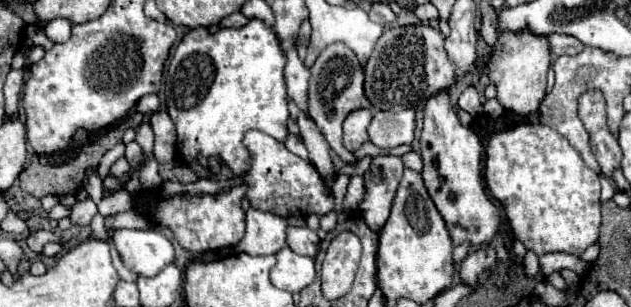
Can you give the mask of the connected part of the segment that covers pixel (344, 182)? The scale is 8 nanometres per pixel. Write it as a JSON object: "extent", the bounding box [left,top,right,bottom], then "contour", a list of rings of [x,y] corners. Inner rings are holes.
{"extent":[332,177,351,213],"contour":[[[351,177],[336,178],[333,183],[332,191],[333,195],[335,195],[335,211],[337,211],[337,213],[343,209],[341,203],[343,203],[343,197],[345,197],[345,193],[347,193],[349,179],[351,179]]]}

